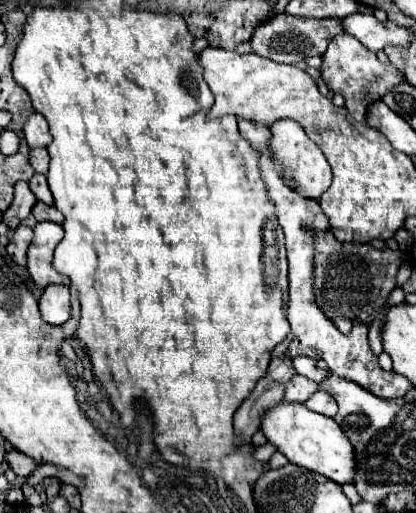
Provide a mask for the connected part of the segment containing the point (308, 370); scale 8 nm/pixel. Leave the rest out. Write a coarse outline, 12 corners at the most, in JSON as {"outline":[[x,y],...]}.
{"outline":[[309,356],[293,360],[297,374],[315,380],[317,384],[327,372],[315,368]]}

